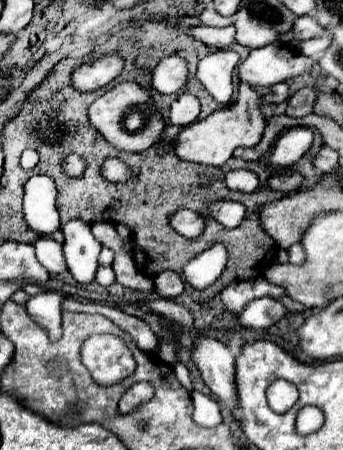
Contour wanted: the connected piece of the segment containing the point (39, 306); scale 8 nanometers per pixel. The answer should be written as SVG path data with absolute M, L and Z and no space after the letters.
M45 292L31 296L25 304L29 316L41 327L47 330L52 341L59 340L62 334L62 303L65 296L61 292Z

